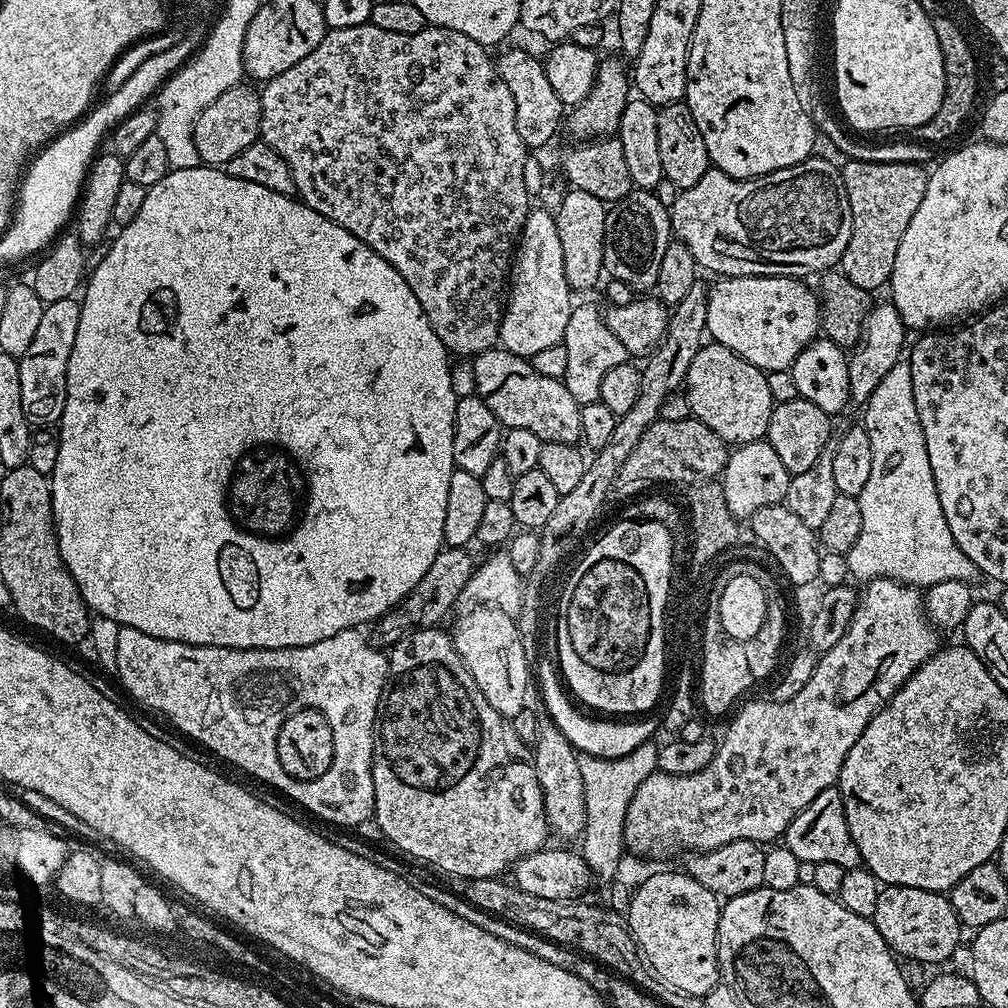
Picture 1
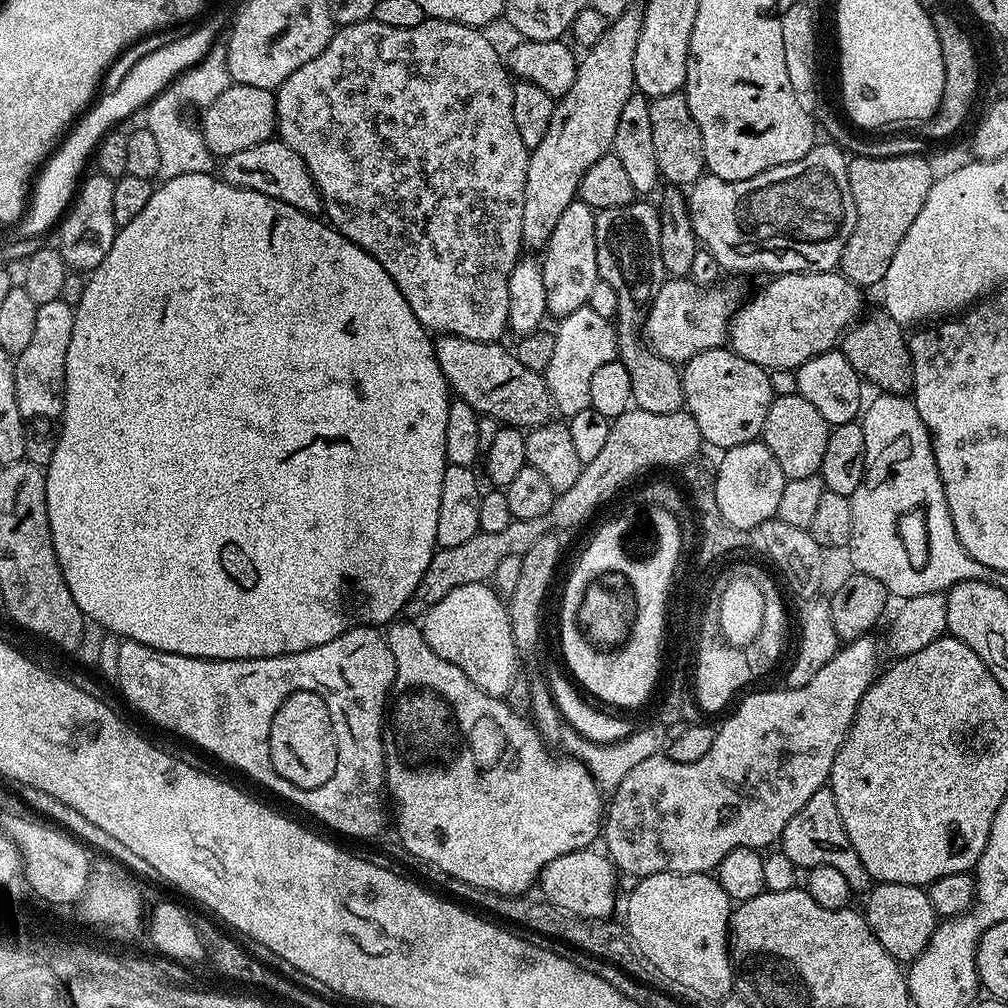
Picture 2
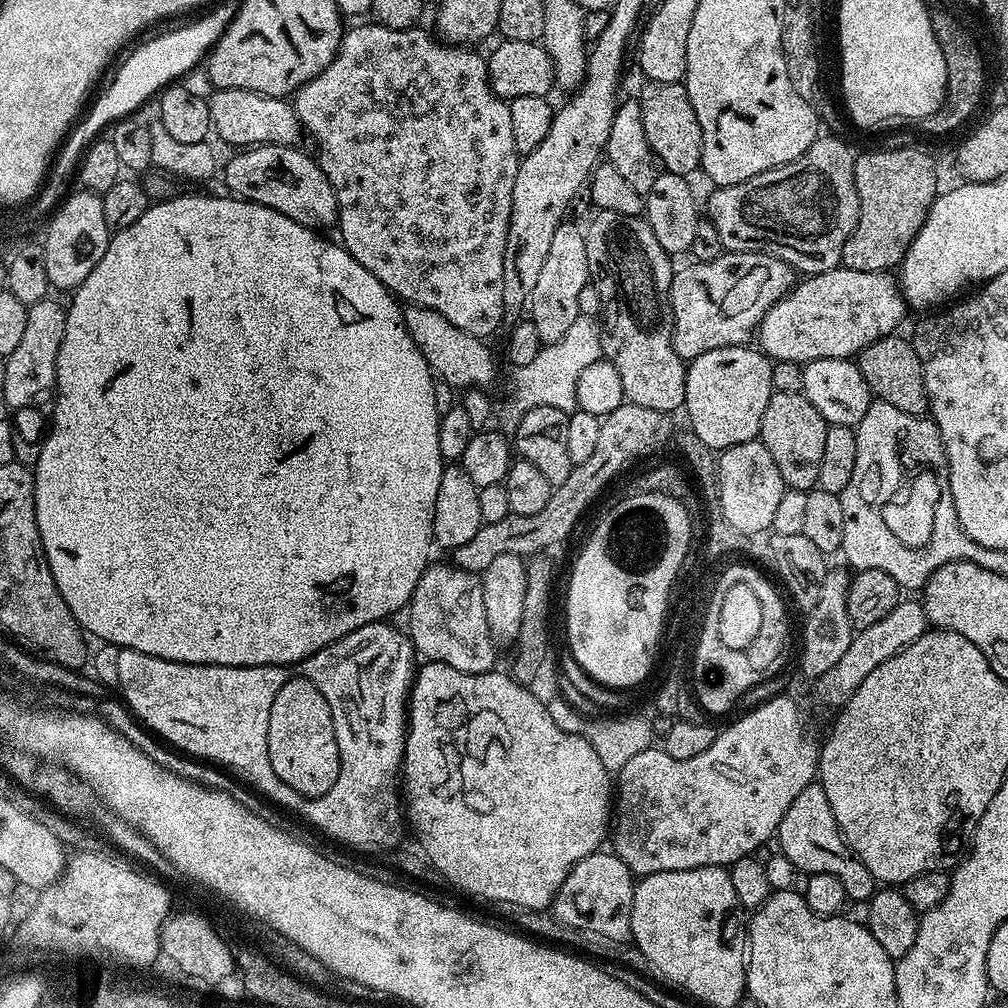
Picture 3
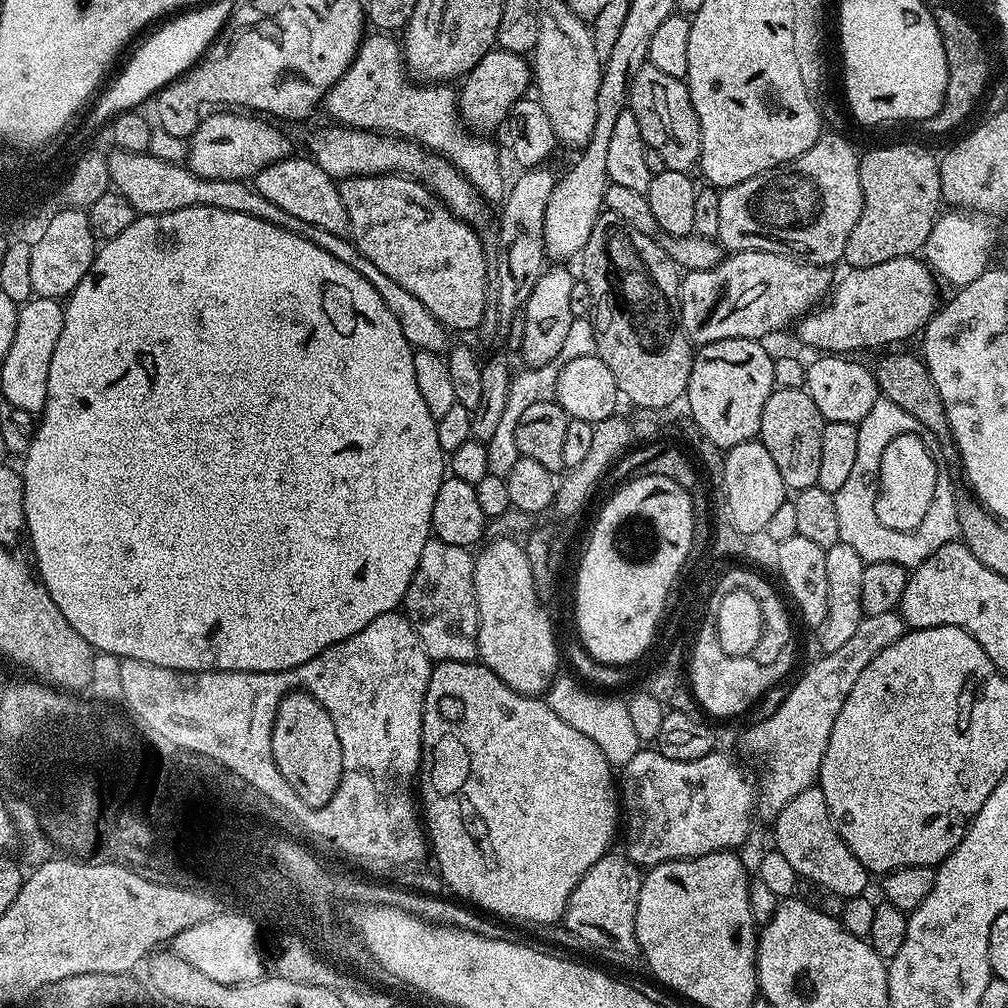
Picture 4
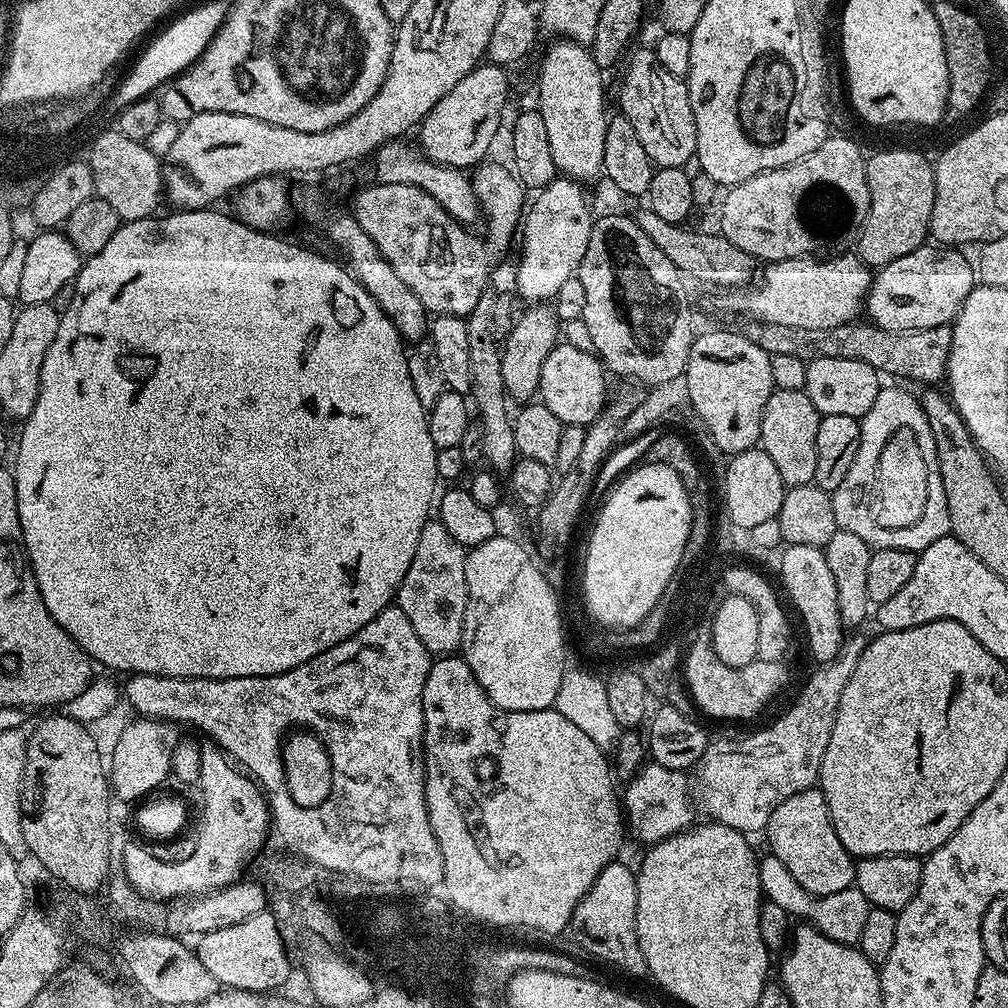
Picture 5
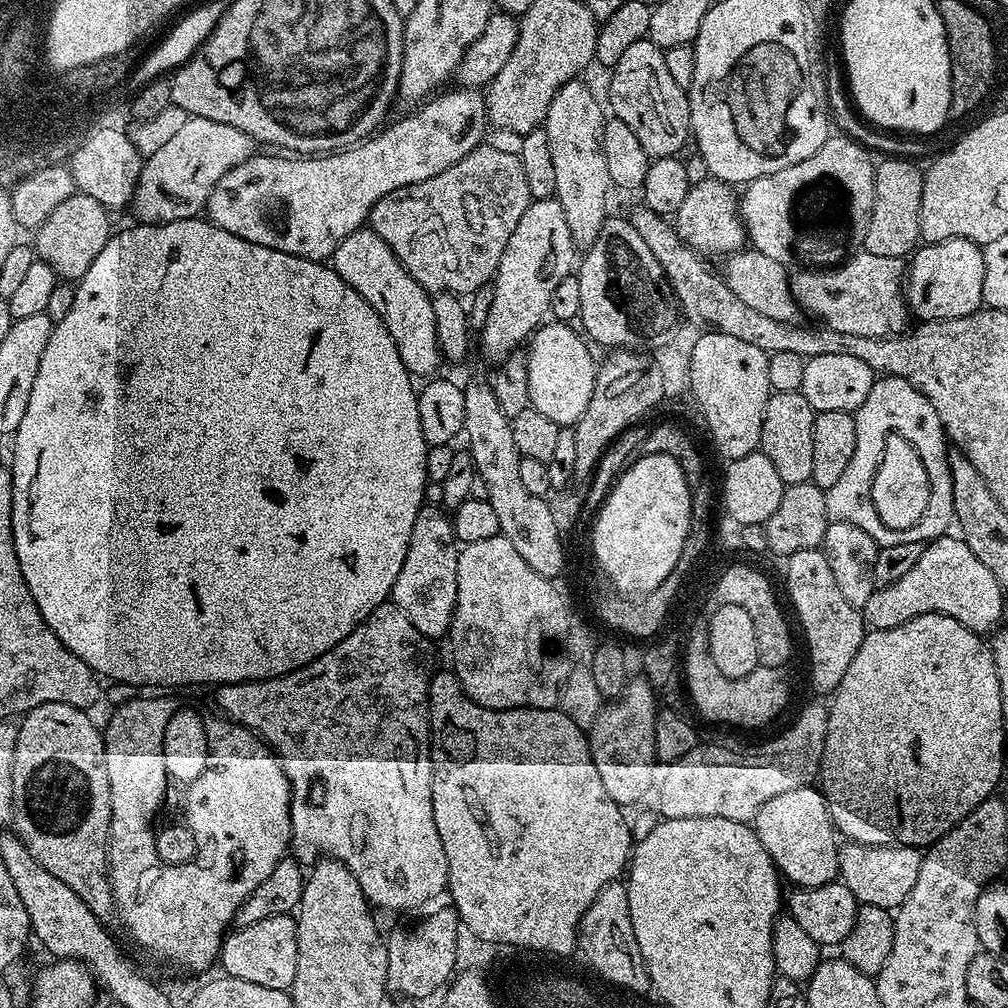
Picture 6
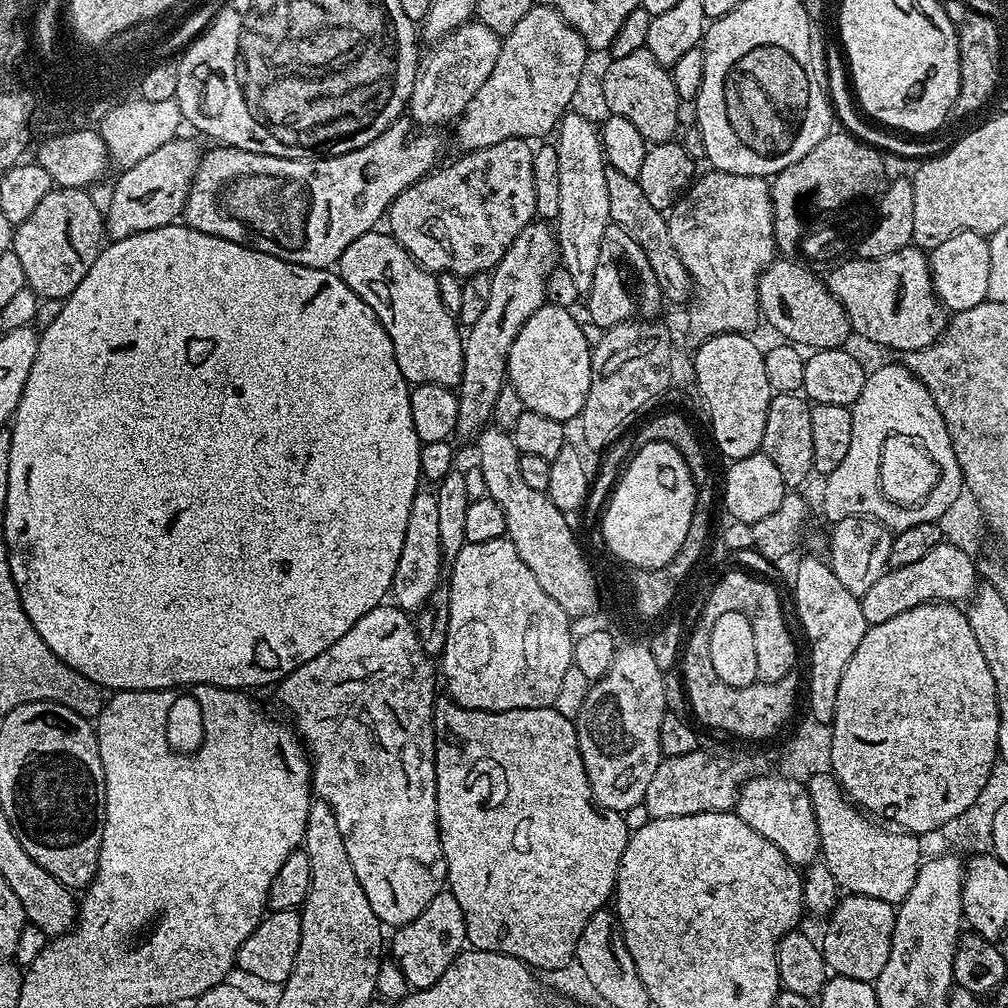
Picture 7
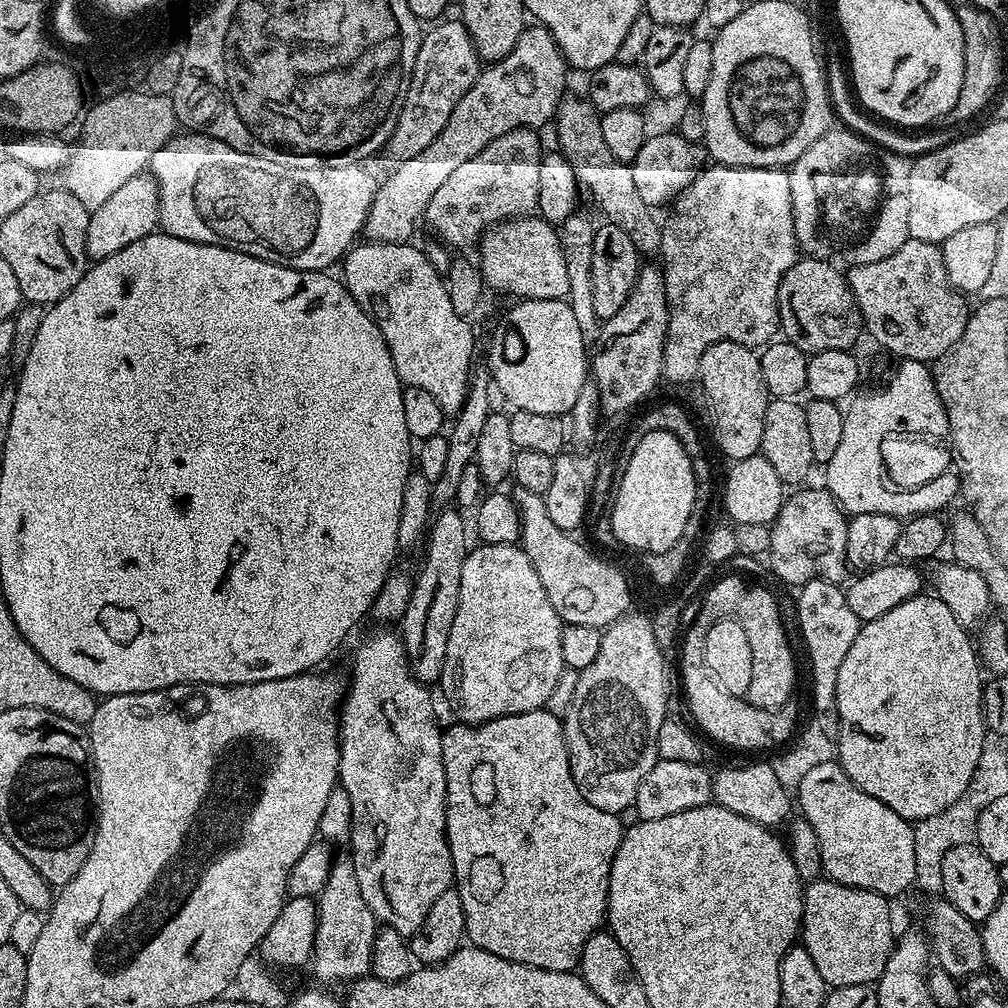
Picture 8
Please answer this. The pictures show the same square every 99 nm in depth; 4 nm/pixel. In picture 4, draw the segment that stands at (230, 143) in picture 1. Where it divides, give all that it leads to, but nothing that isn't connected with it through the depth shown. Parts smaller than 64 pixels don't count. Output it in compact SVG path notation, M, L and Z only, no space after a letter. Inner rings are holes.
M331 126L324 128L317 136L308 140L311 159L315 160L326 174L339 182L349 180L351 176L382 176L395 174L406 176L409 180L416 180L429 188L438 196L449 211L459 220L472 226L476 230L483 230L488 223L493 223L494 212L482 193L468 181L446 157L432 152L414 140L404 139L395 134L379 134L374 130L363 128L349 128L347 126Z

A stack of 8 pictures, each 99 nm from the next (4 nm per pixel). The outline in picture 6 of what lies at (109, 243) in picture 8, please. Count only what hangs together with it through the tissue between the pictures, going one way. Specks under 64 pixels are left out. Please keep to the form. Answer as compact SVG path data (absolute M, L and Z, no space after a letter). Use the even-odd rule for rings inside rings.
M201 116L188 119L186 126L181 126L170 142L154 150L140 165L140 177L132 195L131 211L136 211L141 224L165 224L175 220L190 220L199 217L208 207L208 199L214 186L234 166L246 162L254 155L254 141L251 136L234 126L226 126L226 122L210 122Z

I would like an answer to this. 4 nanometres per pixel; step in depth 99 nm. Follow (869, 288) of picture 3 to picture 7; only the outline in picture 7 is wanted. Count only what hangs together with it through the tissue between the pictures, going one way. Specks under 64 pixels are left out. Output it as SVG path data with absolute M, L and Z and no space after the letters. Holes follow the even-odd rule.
M977 232L954 234L937 248L931 249L928 265L932 271L932 289L936 291L936 299L949 313L970 310L970 306L978 306L988 299L990 246L987 236L980 236Z

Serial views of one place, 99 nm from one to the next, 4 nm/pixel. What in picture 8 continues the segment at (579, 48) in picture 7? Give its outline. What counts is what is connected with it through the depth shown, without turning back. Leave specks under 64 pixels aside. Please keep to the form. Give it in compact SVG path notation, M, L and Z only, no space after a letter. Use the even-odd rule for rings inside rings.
M525 27L518 42L514 42L514 50L510 50L506 58L489 63L474 86L462 94L462 102L454 106L454 114L450 114L450 122L446 122L442 134L438 134L422 154L399 161L396 169L381 179L364 223L363 235L378 244L411 241L416 227L421 227L430 198L434 198L442 182L450 178L456 167L463 166L469 158L474 158L474 154L486 150L494 138L502 138L502 134L515 128L539 129L539 124L547 120L549 123L555 117L556 107L566 95L564 83L568 75L570 69L564 55L547 28Z

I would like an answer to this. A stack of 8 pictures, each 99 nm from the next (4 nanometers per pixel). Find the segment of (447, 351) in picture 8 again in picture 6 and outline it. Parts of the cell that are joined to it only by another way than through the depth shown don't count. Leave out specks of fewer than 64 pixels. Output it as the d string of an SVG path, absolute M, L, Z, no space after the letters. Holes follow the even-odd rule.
M371 227L359 228L336 247L330 258L331 267L369 304L382 318L394 346L398 346L398 358L413 377L428 378L442 364L438 330L434 330L434 306L432 296L400 265L400 260L386 246L381 236Z

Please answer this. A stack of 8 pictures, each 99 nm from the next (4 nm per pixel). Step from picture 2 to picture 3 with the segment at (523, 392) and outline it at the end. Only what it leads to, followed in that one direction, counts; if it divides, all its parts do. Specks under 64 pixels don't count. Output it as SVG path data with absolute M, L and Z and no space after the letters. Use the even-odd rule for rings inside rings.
M409 303L403 309L403 314L406 330L410 334L410 338L414 338L414 346L418 346L418 350L422 350L422 358L426 358L426 362L432 367L433 373L443 383L445 380L450 387L460 388L459 390L469 388L491 389L491 384L496 380L496 360L492 357L491 350L484 345L487 343L481 337L466 334L466 330L458 330L458 326L454 326L454 322L446 322L446 318L442 318L442 314L438 314L421 304Z

